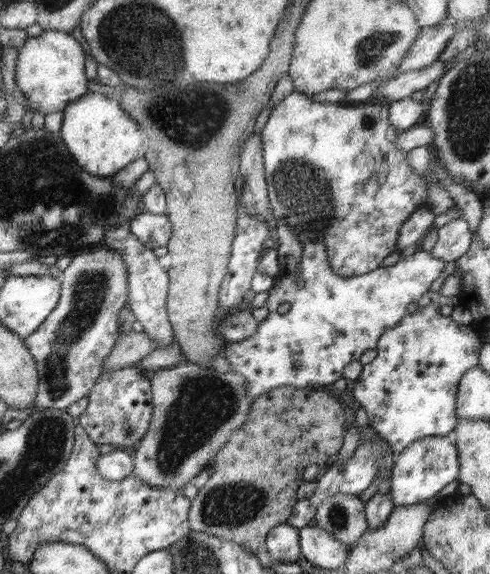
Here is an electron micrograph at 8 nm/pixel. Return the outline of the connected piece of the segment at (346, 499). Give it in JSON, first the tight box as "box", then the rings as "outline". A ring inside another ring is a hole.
{"box":[315,493,369,547],"outline":[[[337,493],[326,497],[316,510],[315,523],[349,547],[369,530],[364,503],[354,494]]]}

